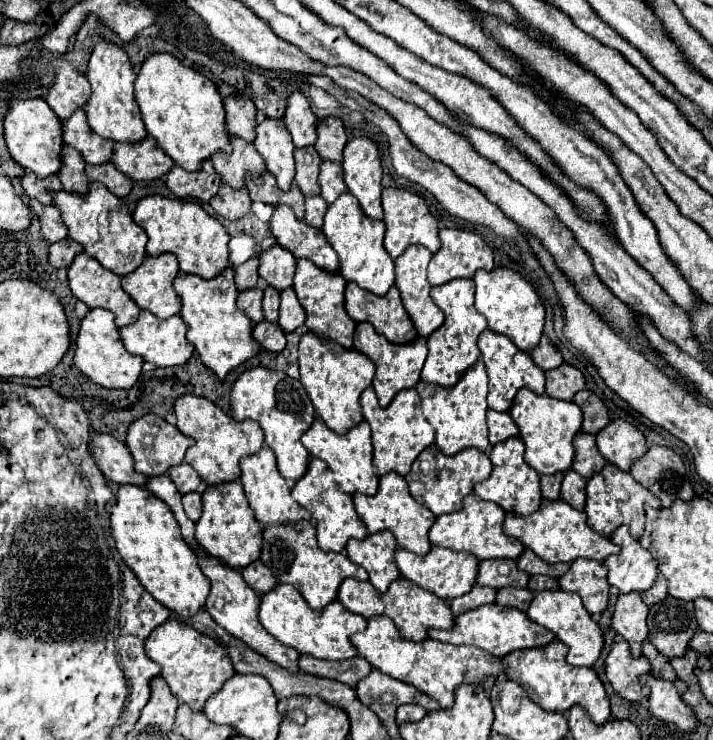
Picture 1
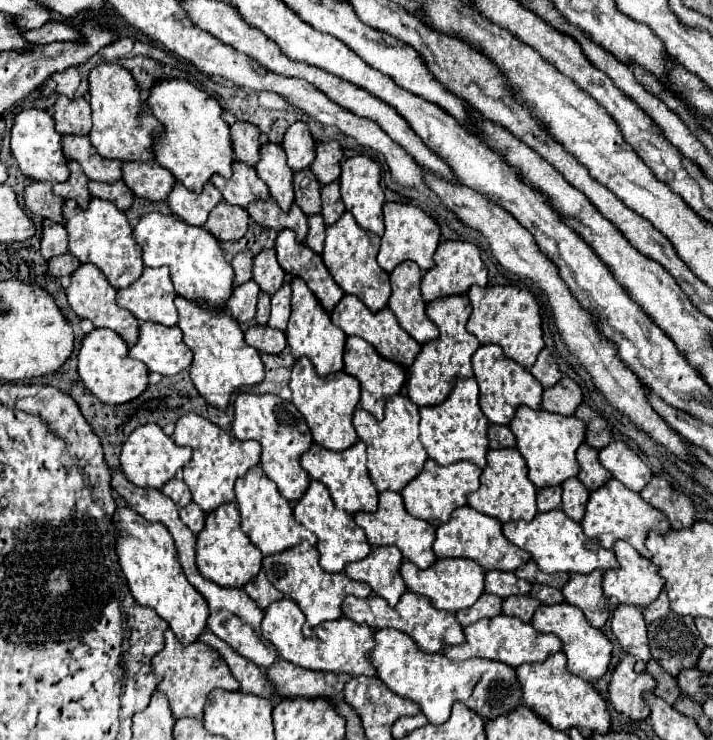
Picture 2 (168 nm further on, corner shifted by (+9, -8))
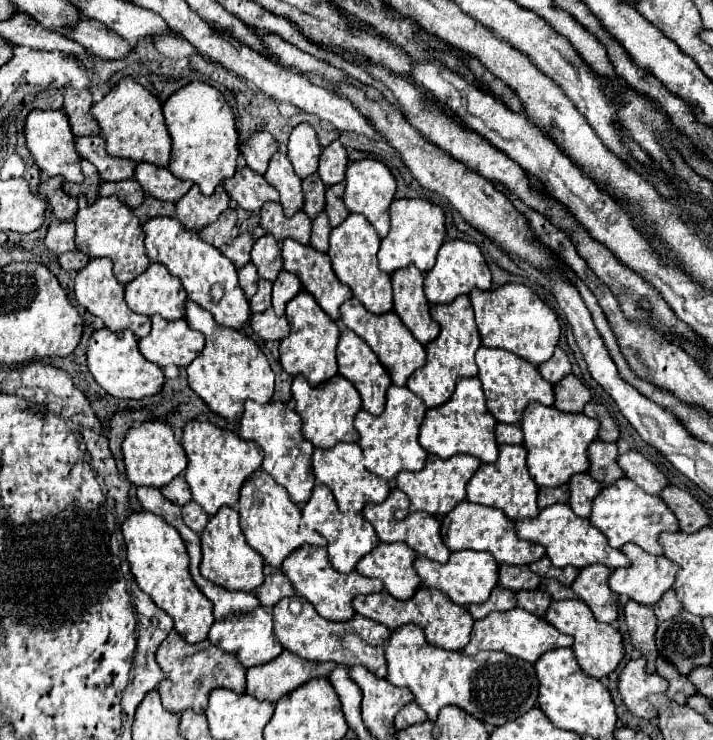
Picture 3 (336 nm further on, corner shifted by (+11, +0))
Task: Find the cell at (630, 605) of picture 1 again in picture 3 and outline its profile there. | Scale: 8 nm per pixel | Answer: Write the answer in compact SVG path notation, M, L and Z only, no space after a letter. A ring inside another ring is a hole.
M628 601L624 607L624 615L626 615L626 627L632 639L632 645L646 657L648 661L648 671L656 673L656 627L658 627L658 619L652 611L652 607L636 603L636 601Z

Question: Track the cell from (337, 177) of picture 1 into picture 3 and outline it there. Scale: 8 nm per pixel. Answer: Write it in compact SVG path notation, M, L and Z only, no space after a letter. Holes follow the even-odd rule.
M344 183L340 185L334 185L334 187L328 187L326 189L326 215L330 219L330 225L336 227L340 223L346 221L346 217L350 215L348 209L344 207L344 201L342 201L342 195L344 195Z

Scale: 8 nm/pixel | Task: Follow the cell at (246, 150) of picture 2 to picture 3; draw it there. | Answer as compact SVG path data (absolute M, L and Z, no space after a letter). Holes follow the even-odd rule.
M268 131L254 133L250 139L240 143L240 153L244 155L248 167L260 175L266 173L270 157L278 151L276 139Z

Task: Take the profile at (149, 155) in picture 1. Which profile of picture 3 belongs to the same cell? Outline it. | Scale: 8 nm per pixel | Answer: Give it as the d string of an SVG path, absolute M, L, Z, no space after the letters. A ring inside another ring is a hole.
M138 163L134 179L142 185L146 193L162 201L178 201L194 185L192 181L176 179L168 169L156 167L152 163Z

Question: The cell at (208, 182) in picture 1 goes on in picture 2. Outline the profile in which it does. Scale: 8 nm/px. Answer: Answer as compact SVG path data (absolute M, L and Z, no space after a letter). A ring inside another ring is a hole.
M210 181L204 185L202 193L192 193L184 185L174 183L174 187L168 195L168 205L170 205L172 213L190 225L204 225L210 211L220 201L222 201L222 195Z

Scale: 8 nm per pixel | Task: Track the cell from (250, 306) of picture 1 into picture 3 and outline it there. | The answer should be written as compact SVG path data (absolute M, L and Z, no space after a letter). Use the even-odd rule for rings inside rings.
M252 263L244 265L242 269L238 269L238 279L240 279L240 285L242 285L246 297L250 299L250 297L256 293L256 289L258 289L258 279L260 279L256 267L254 267Z

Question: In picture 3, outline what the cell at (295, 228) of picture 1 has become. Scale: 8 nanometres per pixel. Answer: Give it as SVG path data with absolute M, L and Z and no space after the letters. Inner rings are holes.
M286 239L282 245L284 245L282 247L284 269L290 271L290 273L294 273L302 281L302 287L316 299L316 303L324 309L324 313L332 321L340 321L340 305L352 297L352 289L348 285L342 285L338 281L336 273L332 271L330 257L326 253L320 253L320 251L312 249L310 245L302 245L302 243L292 241L292 239Z

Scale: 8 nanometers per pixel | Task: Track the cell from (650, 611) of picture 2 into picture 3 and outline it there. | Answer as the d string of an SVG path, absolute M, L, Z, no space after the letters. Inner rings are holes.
M670 589L670 591L662 597L660 605L654 605L652 609L654 609L654 613L656 613L658 621L666 621L666 619L672 619L676 613L680 613L680 611L682 611L682 603L678 601L676 591L674 591L674 589Z

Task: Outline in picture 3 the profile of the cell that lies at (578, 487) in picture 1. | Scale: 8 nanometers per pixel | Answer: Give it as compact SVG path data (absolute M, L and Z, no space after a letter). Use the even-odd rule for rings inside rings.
M578 473L570 479L570 507L580 517L590 517L592 501L602 491L602 485L588 473Z

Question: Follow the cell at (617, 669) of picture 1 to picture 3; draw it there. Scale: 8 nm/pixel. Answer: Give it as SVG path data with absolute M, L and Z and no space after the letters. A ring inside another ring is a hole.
M644 657L628 661L618 679L618 691L626 707L642 719L654 719L658 715L658 711L648 701L648 697L656 693L666 693L666 689L668 689L668 681L664 677L656 673L654 675L646 673Z

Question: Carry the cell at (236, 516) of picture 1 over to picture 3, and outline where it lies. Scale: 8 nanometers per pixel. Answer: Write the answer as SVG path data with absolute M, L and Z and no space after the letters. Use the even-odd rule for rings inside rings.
M220 507L220 511L210 517L204 533L202 533L202 563L200 563L200 573L228 589L228 591L254 591L264 583L264 561L262 557L246 543L246 537L242 535L240 523L238 523L238 511L232 507Z

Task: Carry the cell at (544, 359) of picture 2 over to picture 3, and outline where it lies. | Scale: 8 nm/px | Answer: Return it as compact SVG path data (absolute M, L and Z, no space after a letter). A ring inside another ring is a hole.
M556 347L556 351L554 351L552 359L550 359L550 361L546 361L544 365L540 365L540 367L538 367L538 371L542 373L542 377L544 377L546 381L550 381L552 385L556 385L560 379L564 379L566 375L570 375L570 373L572 373L572 367L570 367L568 355L566 355L560 347Z

